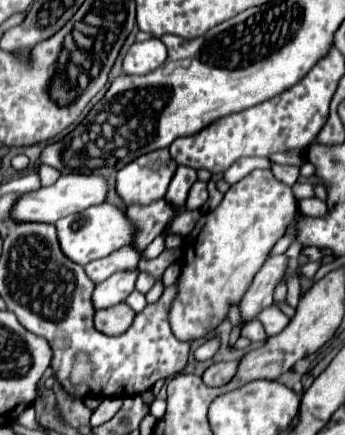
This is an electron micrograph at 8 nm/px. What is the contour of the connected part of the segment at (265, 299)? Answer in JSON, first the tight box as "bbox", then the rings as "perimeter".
{"bbox":[240,255,286,323],"perimeter":[[[270,255],[262,269],[252,279],[248,291],[240,299],[240,315],[244,323],[256,319],[256,315],[272,305],[272,293],[276,283],[286,275],[286,255]]]}

